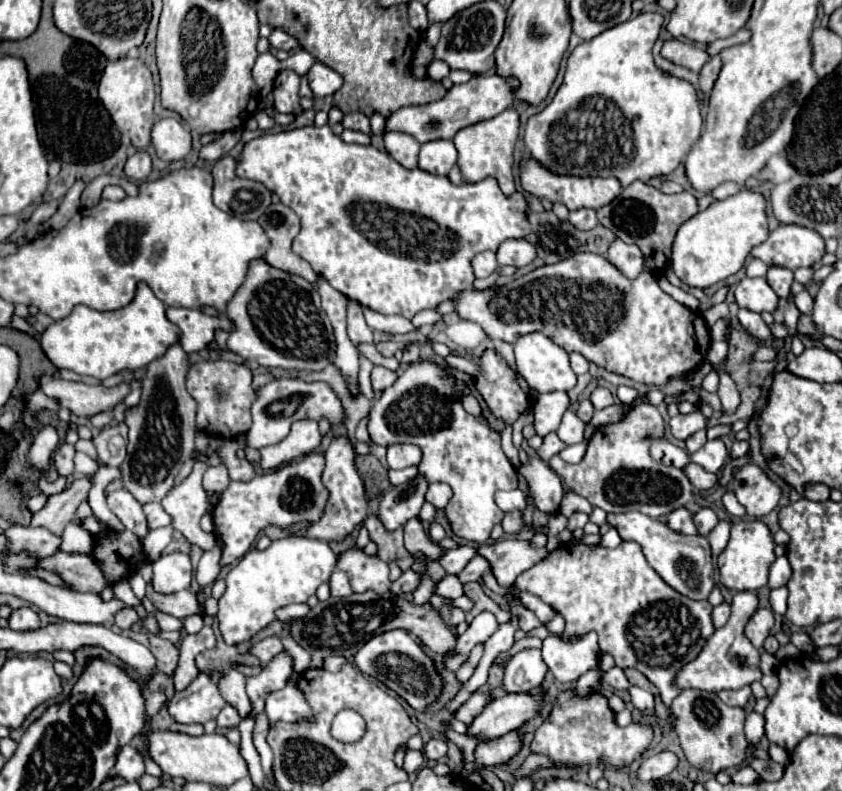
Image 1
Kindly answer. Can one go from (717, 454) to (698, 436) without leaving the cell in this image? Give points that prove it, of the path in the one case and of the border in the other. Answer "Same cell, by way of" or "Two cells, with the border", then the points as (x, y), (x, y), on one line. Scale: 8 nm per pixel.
Two cells, with the border (689, 454), (695, 453), (695, 451), (701, 449), (701, 447), (703, 447), (703, 445), (705, 445), (705, 443), (708, 440)

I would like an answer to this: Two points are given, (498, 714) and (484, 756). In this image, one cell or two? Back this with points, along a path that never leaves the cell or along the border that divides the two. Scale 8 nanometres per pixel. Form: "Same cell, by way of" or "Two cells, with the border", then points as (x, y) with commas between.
Two cells, with the border (478, 742), (494, 739), (495, 737), (506, 735), (507, 733), (514, 731), (515, 729), (522, 728)

